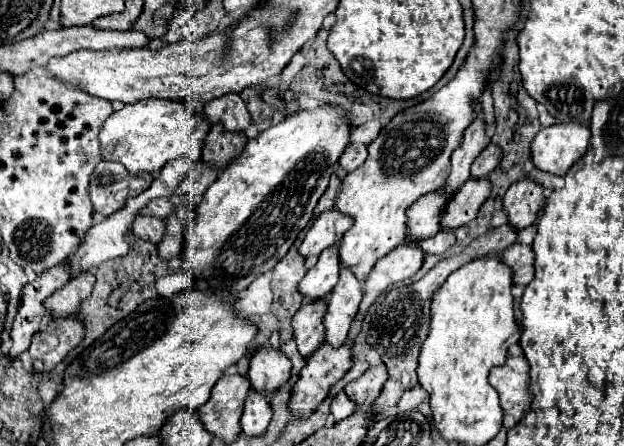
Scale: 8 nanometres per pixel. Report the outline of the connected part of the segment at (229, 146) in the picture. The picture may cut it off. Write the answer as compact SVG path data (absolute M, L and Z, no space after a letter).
M213 124L203 140L203 154L201 160L209 166L227 166L245 146L247 136L225 130L225 126Z

